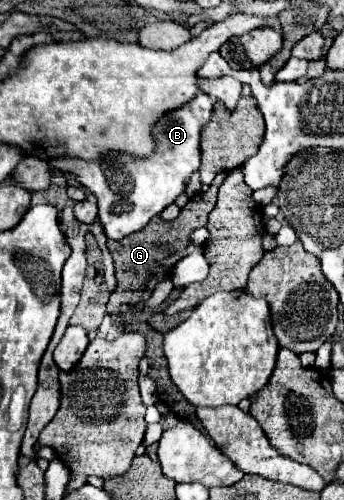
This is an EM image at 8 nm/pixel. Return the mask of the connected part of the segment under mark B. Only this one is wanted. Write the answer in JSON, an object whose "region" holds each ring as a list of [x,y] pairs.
{"region":[[[198,93],[180,109],[164,113],[152,127],[156,139],[154,153],[148,157],[132,157],[128,153],[104,153],[96,161],[76,157],[50,159],[50,167],[74,173],[76,179],[90,189],[98,199],[98,221],[108,239],[124,239],[140,231],[164,207],[172,205],[178,195],[186,191],[192,173],[200,167],[200,129],[210,121],[212,101],[208,95]]]}

